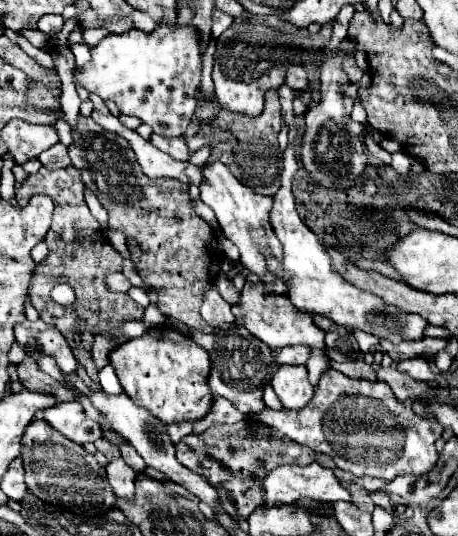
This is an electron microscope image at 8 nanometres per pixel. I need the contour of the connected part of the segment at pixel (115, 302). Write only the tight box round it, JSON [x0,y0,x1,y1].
[16,166,144,382]

